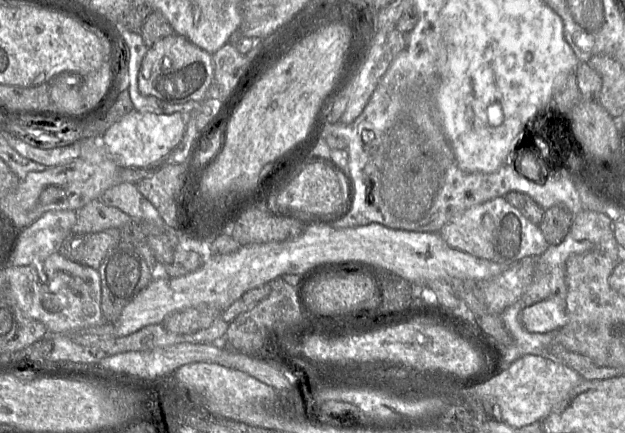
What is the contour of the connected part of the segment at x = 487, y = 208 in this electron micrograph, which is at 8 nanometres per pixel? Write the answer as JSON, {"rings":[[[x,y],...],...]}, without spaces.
{"rings":[[[505,197],[468,208],[447,222],[438,233],[450,247],[496,263],[515,263],[525,257],[538,257],[549,246],[539,225],[532,223]]]}

